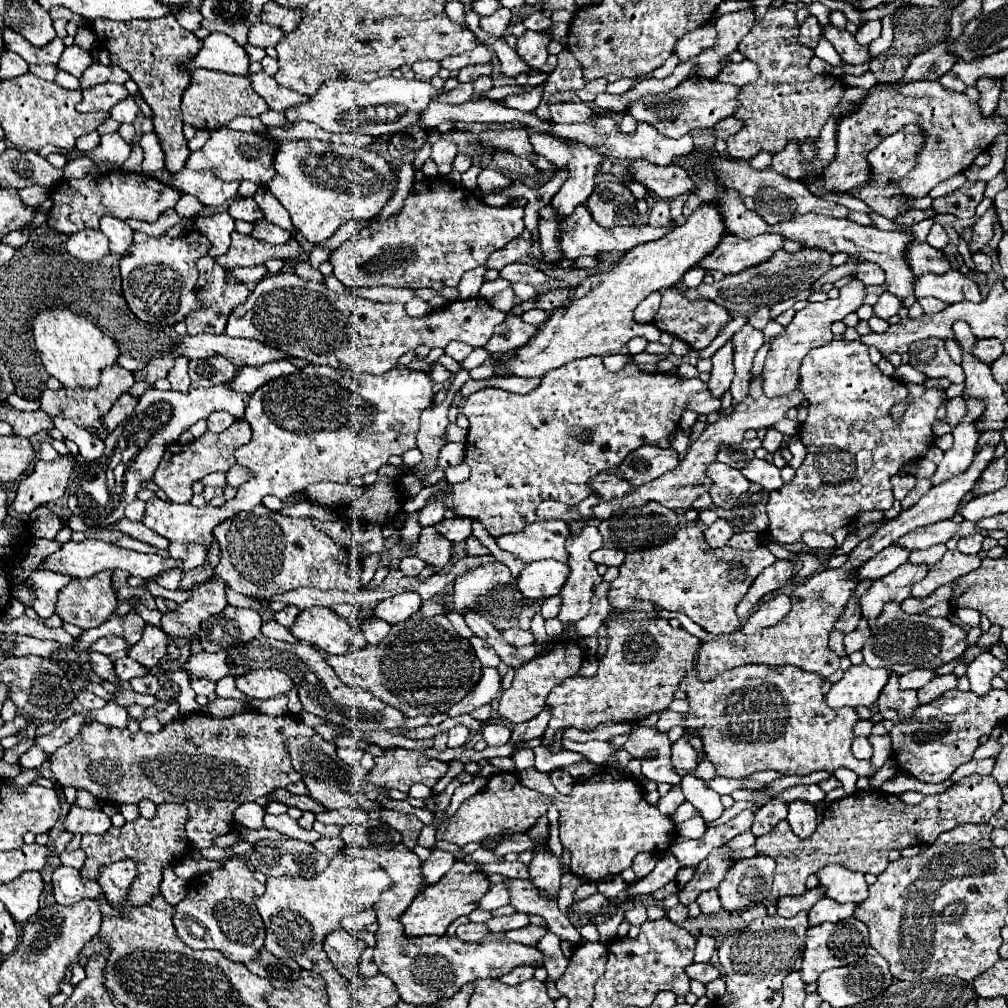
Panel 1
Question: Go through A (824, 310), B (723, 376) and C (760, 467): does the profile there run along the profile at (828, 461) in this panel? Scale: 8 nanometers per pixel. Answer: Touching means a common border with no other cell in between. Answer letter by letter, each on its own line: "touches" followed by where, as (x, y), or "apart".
A: touches (805, 356)
B: apart
C: touches (777, 489)

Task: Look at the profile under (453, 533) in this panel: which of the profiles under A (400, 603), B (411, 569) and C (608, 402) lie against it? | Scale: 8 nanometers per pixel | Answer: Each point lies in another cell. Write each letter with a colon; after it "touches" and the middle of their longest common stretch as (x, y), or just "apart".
A: apart
B: apart
C: touches (464, 516)

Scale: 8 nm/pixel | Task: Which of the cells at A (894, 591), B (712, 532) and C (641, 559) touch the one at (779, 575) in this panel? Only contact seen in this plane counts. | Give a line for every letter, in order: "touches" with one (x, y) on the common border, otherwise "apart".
A: apart
B: apart
C: touches (748, 589)

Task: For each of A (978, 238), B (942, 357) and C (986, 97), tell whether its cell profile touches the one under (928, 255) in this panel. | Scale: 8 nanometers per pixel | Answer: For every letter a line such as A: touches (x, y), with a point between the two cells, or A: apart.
A: apart
B: apart
C: apart

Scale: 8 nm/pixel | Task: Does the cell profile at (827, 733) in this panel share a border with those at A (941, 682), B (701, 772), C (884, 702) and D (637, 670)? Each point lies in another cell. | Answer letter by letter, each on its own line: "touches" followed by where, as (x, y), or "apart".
A: apart
B: touches (711, 764)
C: apart
D: touches (682, 679)

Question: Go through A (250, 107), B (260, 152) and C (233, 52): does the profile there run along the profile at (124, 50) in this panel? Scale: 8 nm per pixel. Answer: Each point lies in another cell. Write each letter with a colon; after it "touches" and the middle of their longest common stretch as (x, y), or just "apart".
A: touches (181, 99)
B: touches (187, 158)
C: touches (191, 58)

